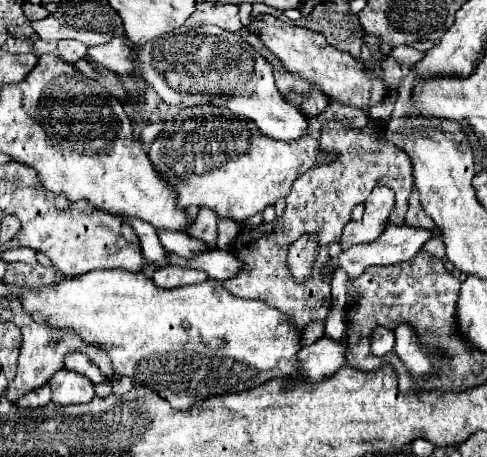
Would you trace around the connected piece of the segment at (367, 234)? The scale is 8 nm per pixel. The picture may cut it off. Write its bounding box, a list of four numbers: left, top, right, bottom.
[342,187,394,251]

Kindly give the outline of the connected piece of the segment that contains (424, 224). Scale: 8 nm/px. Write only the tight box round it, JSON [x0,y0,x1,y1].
[406,189,434,231]

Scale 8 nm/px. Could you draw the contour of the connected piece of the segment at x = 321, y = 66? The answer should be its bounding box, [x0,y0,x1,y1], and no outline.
[248,15,386,111]

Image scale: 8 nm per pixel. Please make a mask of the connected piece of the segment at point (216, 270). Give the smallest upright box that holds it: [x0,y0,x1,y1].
[166,249,240,281]

